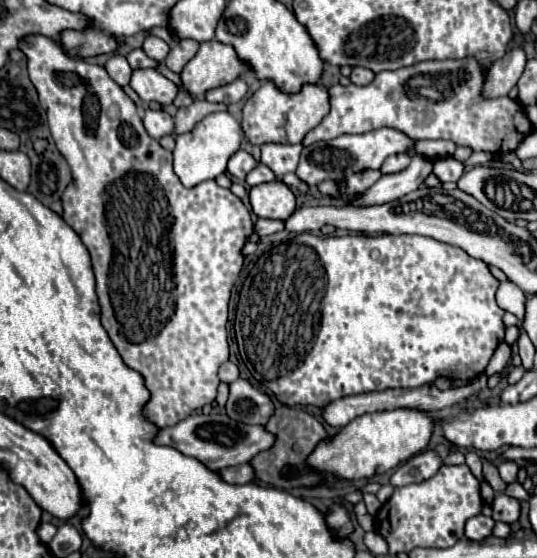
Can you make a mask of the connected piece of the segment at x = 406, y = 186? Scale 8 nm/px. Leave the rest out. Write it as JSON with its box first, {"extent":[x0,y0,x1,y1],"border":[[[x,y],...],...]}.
{"extent":[347,156,433,208],"border":[[[413,156],[409,168],[397,174],[381,176],[381,180],[373,184],[373,188],[369,188],[365,194],[361,194],[355,200],[349,200],[347,204],[365,208],[369,204],[387,204],[399,200],[401,196],[417,190],[423,184],[423,180],[431,174],[431,168],[433,168],[431,160],[427,160],[425,156]]]}

